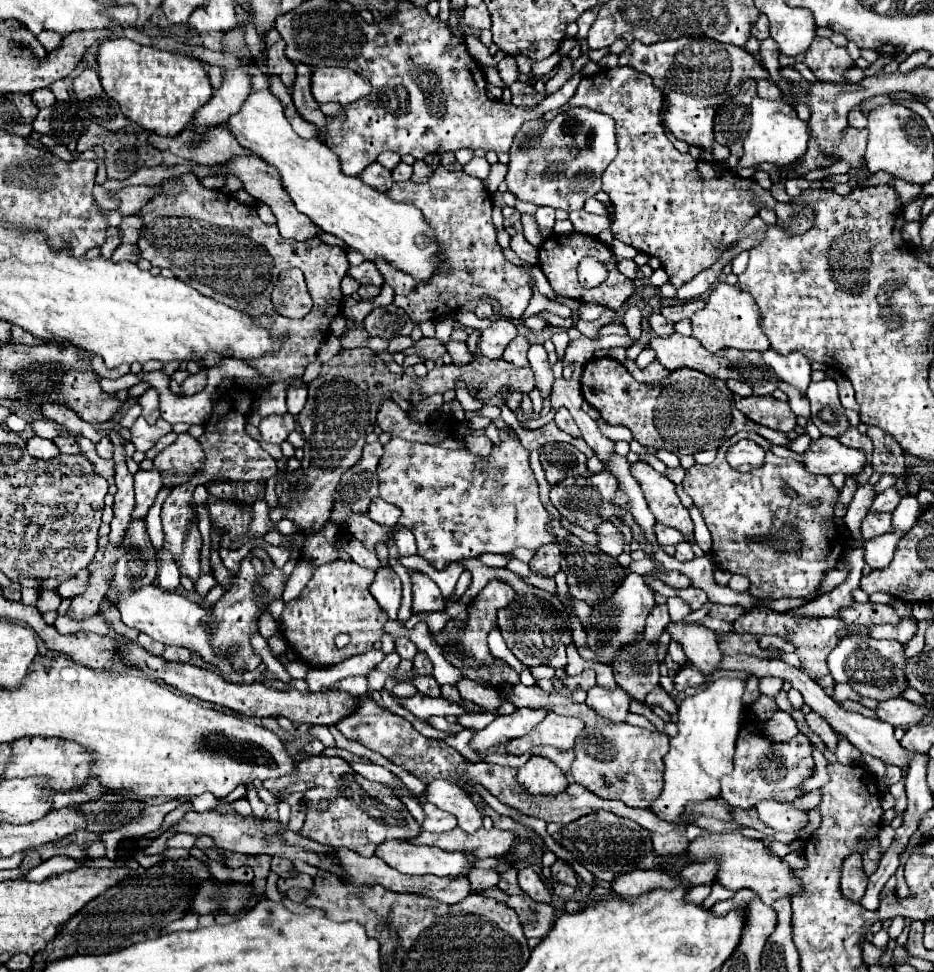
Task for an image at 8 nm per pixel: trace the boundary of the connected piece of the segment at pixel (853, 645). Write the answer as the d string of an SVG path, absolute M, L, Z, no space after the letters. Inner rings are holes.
M847 636L841 638L835 646L835 650L827 658L829 672L835 682L845 682L859 694L875 700L885 700L885 698L895 698L901 696L901 692L907 688L903 666L903 644L893 642L893 640L875 640L871 636Z

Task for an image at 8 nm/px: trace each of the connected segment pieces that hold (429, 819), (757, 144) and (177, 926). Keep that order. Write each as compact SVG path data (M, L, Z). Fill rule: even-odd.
M429 802L421 804L421 808L425 812L425 820L423 820L425 832L447 832L447 830L453 830L457 826L457 818L453 814L443 812Z
M753 98L751 104L751 130L745 138L745 154L739 160L741 168L749 168L753 164L771 162L779 168L793 164L807 150L809 142L809 124L799 120L795 108L785 102L769 102L763 98Z
M187 914L183 918L171 922L167 928L163 928L163 933L175 931L191 931L198 927L198 916L196 914Z

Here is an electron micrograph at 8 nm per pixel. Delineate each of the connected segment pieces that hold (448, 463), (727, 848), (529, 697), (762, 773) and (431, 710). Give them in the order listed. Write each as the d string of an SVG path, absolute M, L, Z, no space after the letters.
M501 430L501 444L493 446L489 458L479 458L469 450L445 450L439 446L391 438L377 466L379 496L401 508L399 526L413 532L419 556L425 558L435 570L447 568L451 562L463 558L479 558L481 554L509 554L517 546L537 550L543 544L555 542L547 532L549 514L543 508L537 492L537 480L529 466L529 452L507 430Z
M723 832L723 834L711 834L705 838L699 838L691 842L687 860L691 862L703 862L705 858L715 856L719 860L719 872L717 882L723 884L729 890L741 890L749 888L757 892L757 896L771 906L777 898L791 898L795 894L801 894L803 884L795 878L793 868L789 868L777 854L771 852L771 848L759 840L749 840L741 832Z
M521 682L513 684L511 692L499 688L499 698L521 706L549 706L557 714L577 716L585 722L587 728L575 740L575 760L571 766L573 780L585 788L589 788L599 798L621 800L627 806L635 808L649 808L653 798L661 792L663 786L663 756L669 750L669 736L659 732L649 732L639 726L631 726L627 722L611 722L591 710L587 704L573 702L565 692L545 692L537 684L523 686Z
M745 720L737 736L735 750L735 770L721 780L721 798L731 806L749 810L761 800L777 800L777 802L793 802L803 796L801 782L813 776L813 746L807 736L797 734L797 744L775 744L765 738L765 732L753 726L755 722Z
M417 692L415 696L411 698L399 698L399 702L409 710L413 712L415 716L427 720L429 716L461 716L461 714L475 714L473 711L465 710L461 708L459 704L455 702L449 702L445 698L431 698L431 696L425 696L421 692Z

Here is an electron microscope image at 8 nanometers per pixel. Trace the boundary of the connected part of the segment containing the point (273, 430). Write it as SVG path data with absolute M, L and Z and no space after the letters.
M289 412L281 414L281 416L271 414L271 416L263 418L261 426L259 426L263 440L273 442L273 444L285 442L287 436L293 432L293 428L295 428L295 418Z

